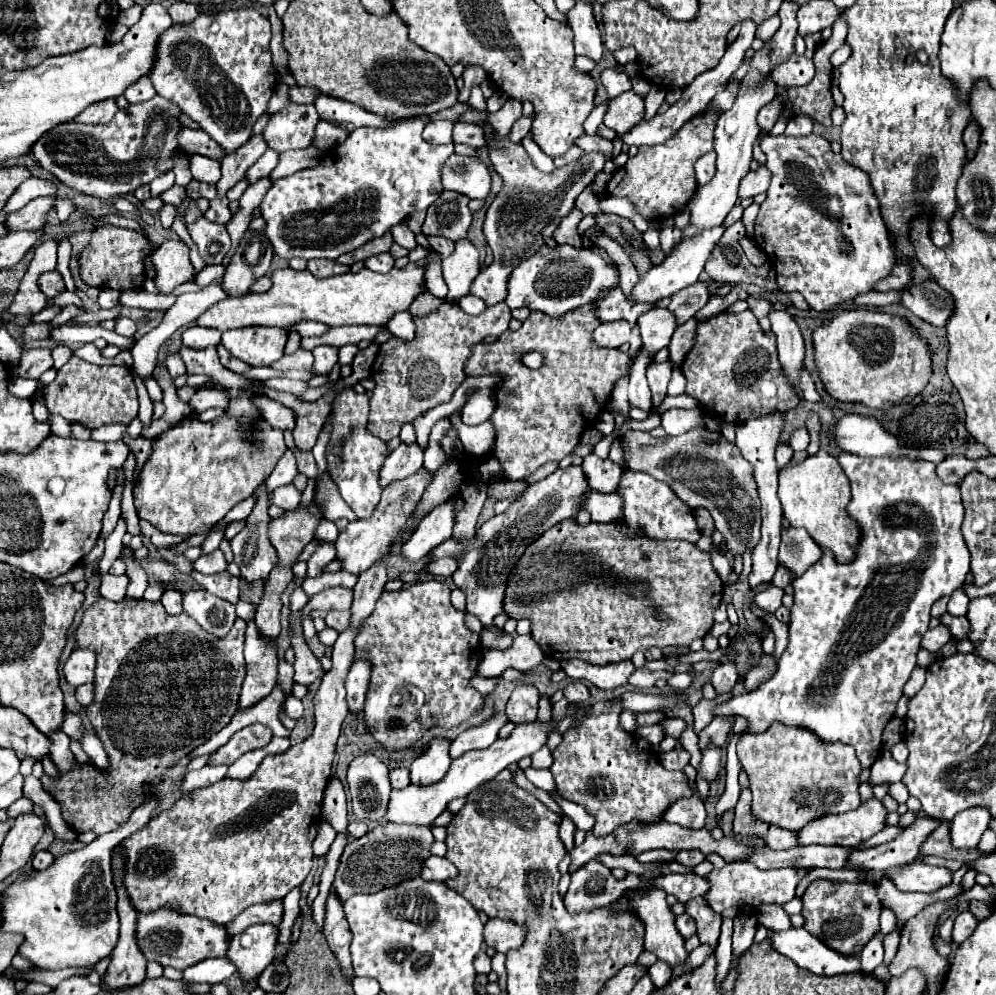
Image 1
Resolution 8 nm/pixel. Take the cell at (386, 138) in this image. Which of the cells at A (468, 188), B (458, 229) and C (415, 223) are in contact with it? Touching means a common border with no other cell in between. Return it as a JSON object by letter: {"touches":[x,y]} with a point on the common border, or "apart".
{"A":{"touches":[441,168]},"B":{"touches":[434,201]},"C":{"touches":[413,212]}}

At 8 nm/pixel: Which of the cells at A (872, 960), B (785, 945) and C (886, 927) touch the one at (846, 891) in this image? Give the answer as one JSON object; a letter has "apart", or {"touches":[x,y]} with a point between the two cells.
{"A":{"touches":[868,941]},"B":{"touches":[824,943]},"C":{"touches":[879,920]}}

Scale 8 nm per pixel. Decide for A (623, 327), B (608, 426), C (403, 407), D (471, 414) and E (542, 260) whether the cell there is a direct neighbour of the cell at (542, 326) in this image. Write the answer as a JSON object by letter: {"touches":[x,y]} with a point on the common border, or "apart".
{"A":{"touches":[599,344]},"B":{"touches":[599,416]},"C":{"touches":[468,358]},"D":{"touches":[495,406]},"E":{"touches":[563,314]}}

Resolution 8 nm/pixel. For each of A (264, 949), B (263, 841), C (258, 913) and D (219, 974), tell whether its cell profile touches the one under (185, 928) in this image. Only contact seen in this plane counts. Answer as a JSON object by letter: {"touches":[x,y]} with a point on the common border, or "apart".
{"A":{"touches":[226,947]},"B":{"touches":[184,914]},"C":{"touches":[225,932]},"D":{"touches":[203,960]}}

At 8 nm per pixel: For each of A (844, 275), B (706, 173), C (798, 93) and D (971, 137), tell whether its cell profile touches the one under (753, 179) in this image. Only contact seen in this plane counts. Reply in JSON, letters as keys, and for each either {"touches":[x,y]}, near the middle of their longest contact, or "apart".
{"A":{"touches":[770,177]},"B":"apart","C":"apart","D":"apart"}

